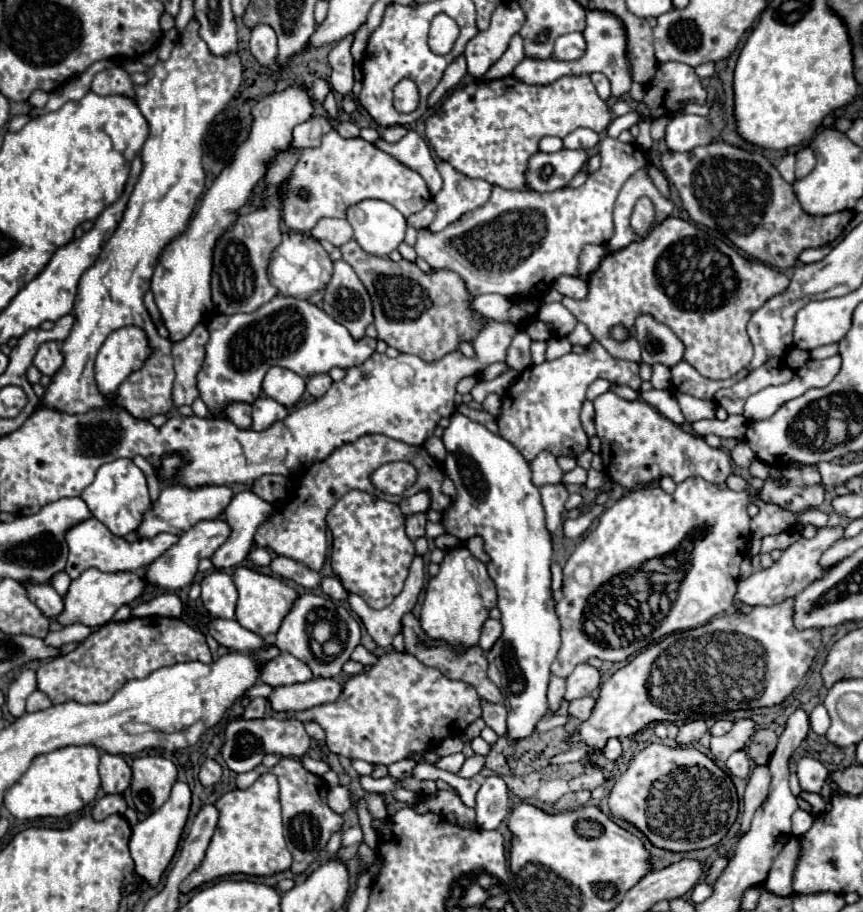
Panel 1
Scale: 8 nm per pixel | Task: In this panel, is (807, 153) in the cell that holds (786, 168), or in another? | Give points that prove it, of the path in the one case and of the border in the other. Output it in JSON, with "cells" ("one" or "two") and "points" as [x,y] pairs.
{"cells":"two","points":[[795,152],[796,179]]}

